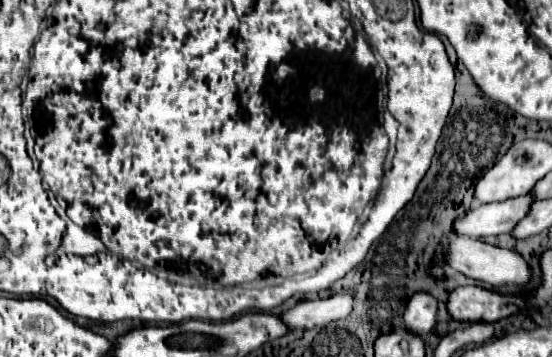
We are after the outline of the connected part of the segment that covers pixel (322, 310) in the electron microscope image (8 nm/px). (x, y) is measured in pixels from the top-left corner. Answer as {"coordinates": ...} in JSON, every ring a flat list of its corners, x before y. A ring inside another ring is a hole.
{"coordinates":[[340,292,332,294,324,300,314,300,314,302,300,302,288,312,280,314,280,320,290,328,290,330,310,330,316,326,324,326,328,322,346,318,352,312,352,294,350,292]]}

